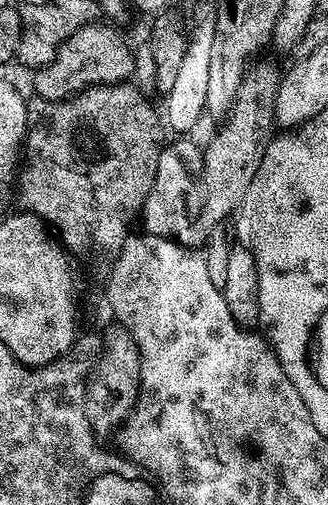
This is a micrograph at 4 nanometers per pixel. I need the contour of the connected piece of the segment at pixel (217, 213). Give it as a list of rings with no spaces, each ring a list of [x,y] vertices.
[[[266,60],[251,63],[240,82],[240,90],[236,90],[228,115],[221,121],[222,129],[211,138],[210,145],[205,145],[202,173],[205,187],[206,184],[210,187],[210,198],[207,204],[205,201],[200,216],[214,224],[210,226],[221,225],[218,223],[237,209],[248,186],[252,186],[252,178],[256,178],[256,170],[260,170],[266,145],[271,144],[276,135],[276,96],[283,75],[281,67],[278,69]]]

